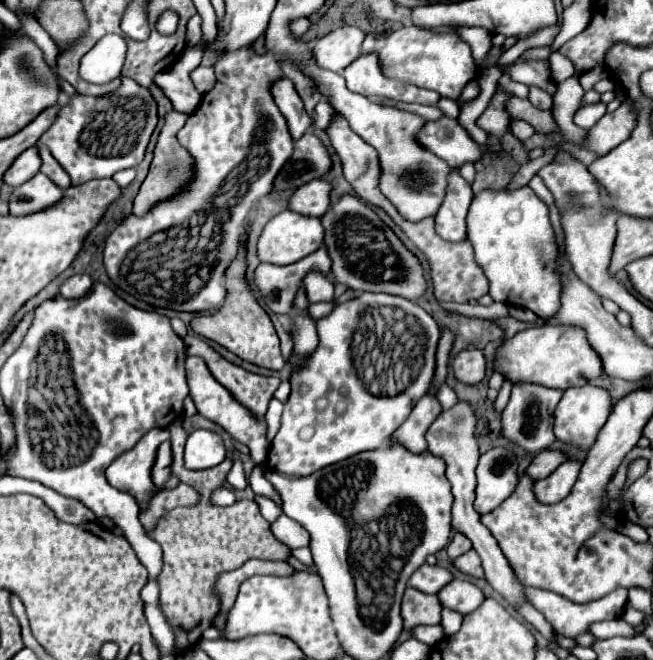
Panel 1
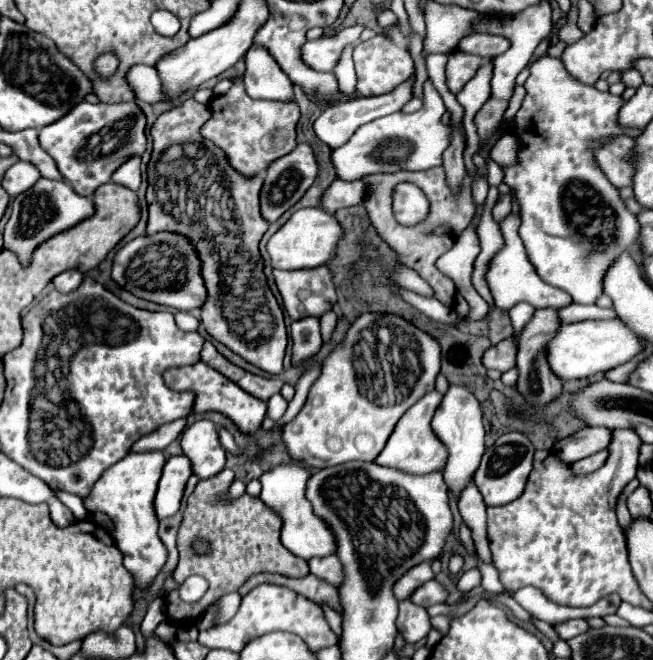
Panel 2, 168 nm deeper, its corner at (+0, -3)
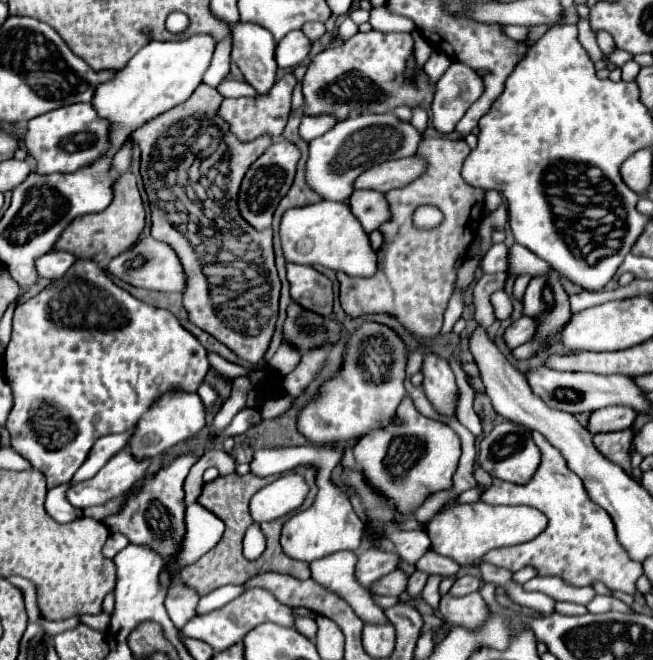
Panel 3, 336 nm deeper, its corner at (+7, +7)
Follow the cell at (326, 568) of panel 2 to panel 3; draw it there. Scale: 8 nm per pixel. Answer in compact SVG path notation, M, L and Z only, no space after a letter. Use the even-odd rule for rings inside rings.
M343 550L337 554L329 554L329 558L319 558L317 562L311 562L311 578L317 584L325 586L327 590L333 590L341 598L345 598L363 622L373 624L389 622L385 612L373 604L369 590L357 582L355 564L357 564L355 552Z

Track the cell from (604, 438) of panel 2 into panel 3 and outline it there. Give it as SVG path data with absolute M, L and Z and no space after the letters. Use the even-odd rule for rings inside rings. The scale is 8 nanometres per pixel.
M609 406L609 408L601 408L595 410L589 416L587 422L587 430L595 436L595 434L603 434L603 432L615 432L615 430L627 430L633 420L635 420L635 412L625 408L625 406Z

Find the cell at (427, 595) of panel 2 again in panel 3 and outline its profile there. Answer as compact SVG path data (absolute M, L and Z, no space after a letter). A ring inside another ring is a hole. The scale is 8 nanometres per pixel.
M395 570L393 574L387 574L385 578L377 580L377 582L371 586L371 592L399 598L399 596L407 590L407 584L409 584L409 576L407 576L403 570Z

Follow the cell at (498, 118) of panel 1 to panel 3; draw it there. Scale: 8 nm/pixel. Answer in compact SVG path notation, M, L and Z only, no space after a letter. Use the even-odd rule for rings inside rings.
M503 242L493 244L489 252L481 258L479 268L483 272L505 272L507 270L507 246Z

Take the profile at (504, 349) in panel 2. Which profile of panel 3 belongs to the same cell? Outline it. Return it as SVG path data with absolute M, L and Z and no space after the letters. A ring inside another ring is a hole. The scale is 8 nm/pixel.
M521 316L519 320L515 320L505 332L503 332L503 342L509 350L525 344L533 334L535 334L535 328L537 328L537 322L529 316Z

